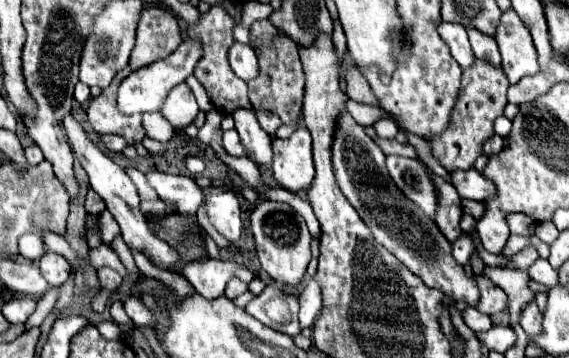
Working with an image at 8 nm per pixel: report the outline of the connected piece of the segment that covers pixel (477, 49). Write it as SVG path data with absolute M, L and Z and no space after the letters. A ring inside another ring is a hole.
M468 28L468 38L470 38L470 44L472 44L472 50L474 50L476 58L492 62L492 66L502 66L500 64L500 52L498 52L498 46L496 46L494 38L490 38L486 34L480 34L474 28Z

